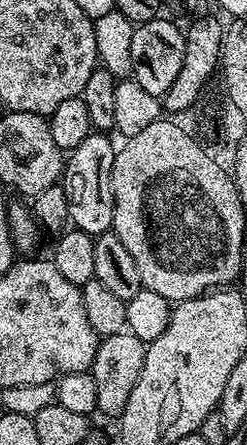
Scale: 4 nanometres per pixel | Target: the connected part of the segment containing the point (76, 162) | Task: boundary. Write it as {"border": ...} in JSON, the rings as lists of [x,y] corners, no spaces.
{"border":[[[100,131],[88,134],[78,147],[67,154],[64,163],[62,184],[68,200],[68,219],[75,228],[93,235],[109,232],[114,219],[114,187],[112,172],[117,146],[112,145],[111,136]]]}

